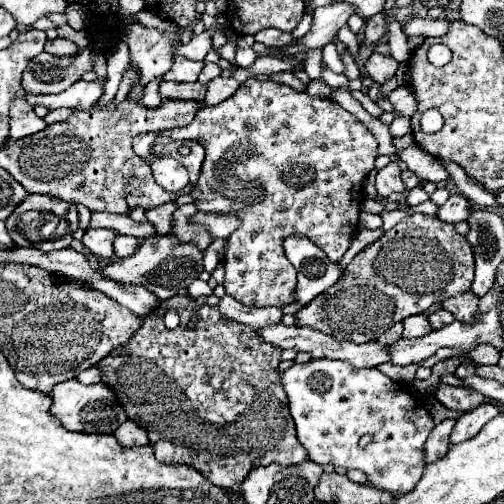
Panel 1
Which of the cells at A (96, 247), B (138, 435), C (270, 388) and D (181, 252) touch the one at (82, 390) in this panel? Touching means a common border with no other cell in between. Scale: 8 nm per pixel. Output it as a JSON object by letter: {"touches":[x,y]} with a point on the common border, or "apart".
{"A":"apart","B":{"touches":[119,425]},"C":{"touches":[117,397]},"D":"apart"}

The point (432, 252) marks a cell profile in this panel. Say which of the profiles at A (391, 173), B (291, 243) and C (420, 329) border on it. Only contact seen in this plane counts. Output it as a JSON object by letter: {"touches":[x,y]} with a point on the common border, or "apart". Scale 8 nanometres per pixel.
{"A":"apart","B":{"touches":[325,291]},"C":{"touches":[412,314]}}

